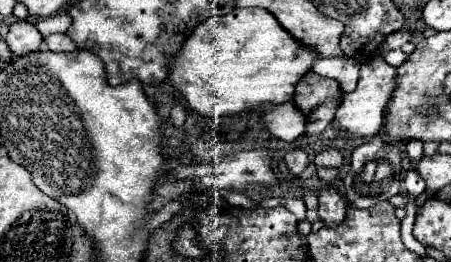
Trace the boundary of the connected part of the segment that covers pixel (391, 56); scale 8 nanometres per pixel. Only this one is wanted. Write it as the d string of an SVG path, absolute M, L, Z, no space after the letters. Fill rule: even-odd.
M400 49L386 51L386 53L384 53L384 61L386 61L388 65L394 65L394 67L400 67L406 59L408 59L408 55L406 55L406 53L402 53Z

